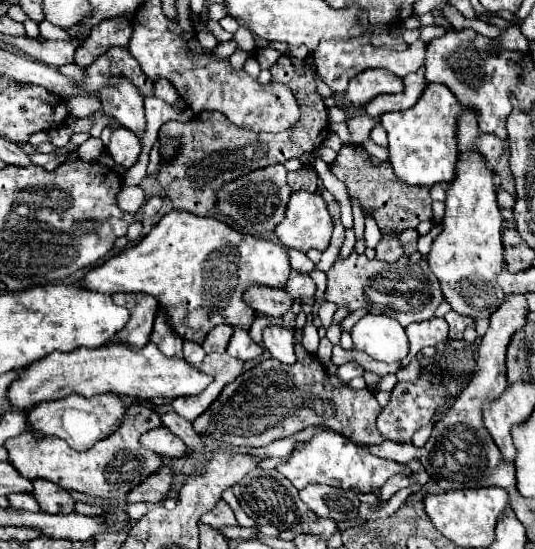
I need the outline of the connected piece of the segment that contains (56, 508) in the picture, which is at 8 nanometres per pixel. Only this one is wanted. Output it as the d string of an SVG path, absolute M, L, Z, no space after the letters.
M34 480L34 490L32 490L36 502L42 508L50 508L46 510L48 514L60 514L66 512L62 508L70 506L70 512L74 512L74 500L70 498L70 492L62 490L60 486L54 486L52 482L42 482L42 480Z

